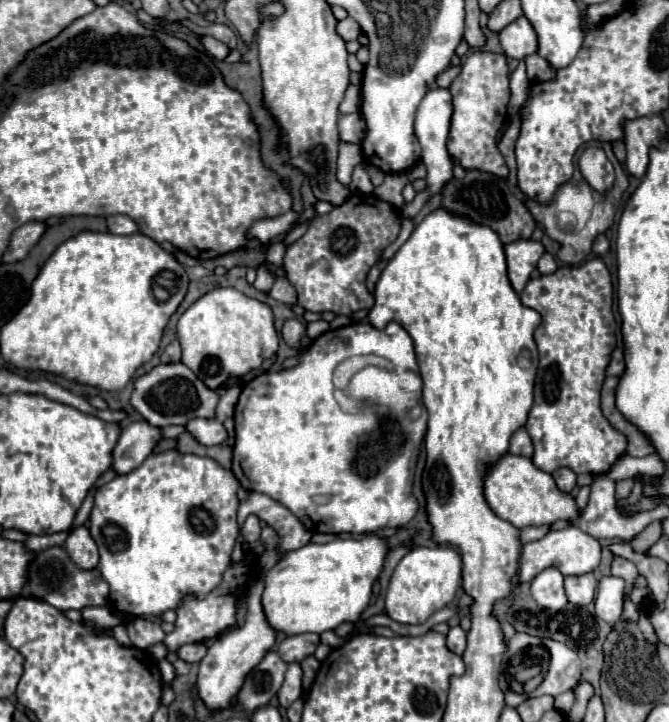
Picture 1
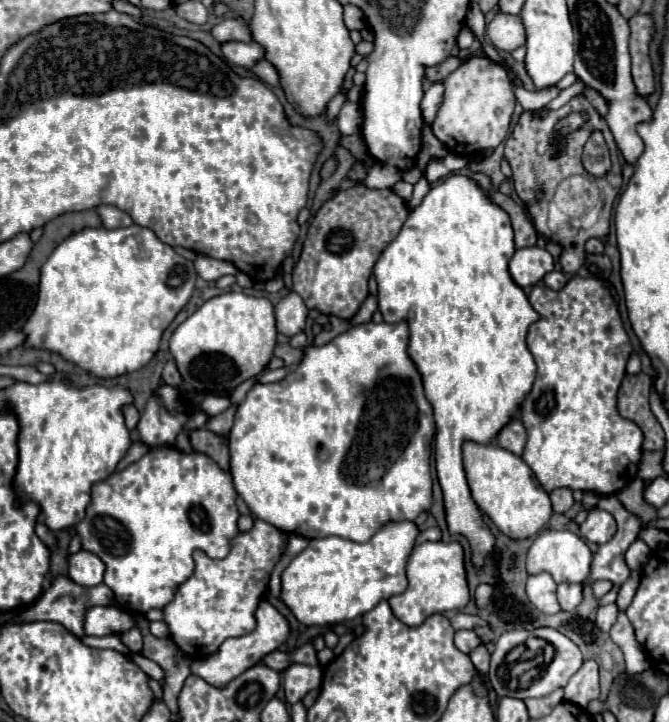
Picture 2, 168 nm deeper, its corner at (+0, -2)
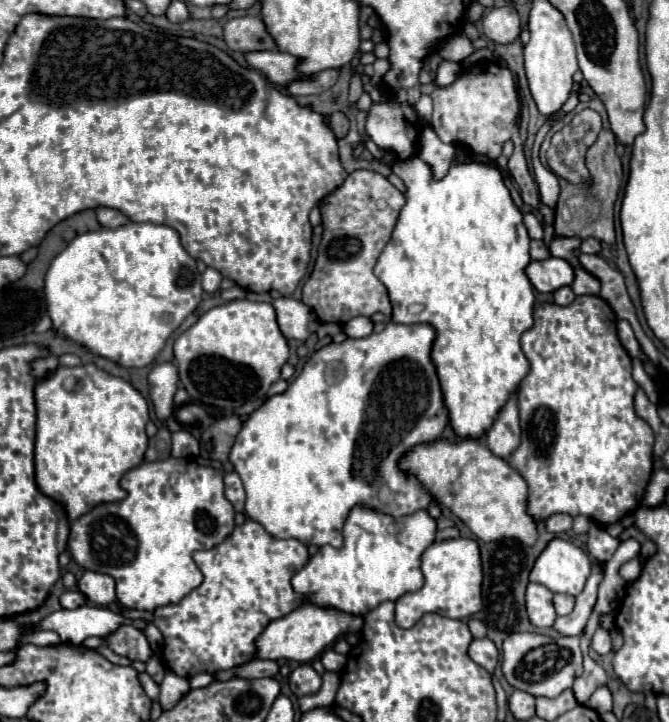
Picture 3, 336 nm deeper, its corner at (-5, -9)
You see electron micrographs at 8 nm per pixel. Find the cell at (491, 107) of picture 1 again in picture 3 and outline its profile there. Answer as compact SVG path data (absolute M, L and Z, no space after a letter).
M489 64L473 72L463 72L451 86L435 86L431 92L433 116L431 128L443 142L463 142L473 152L495 160L507 140L521 142L519 136L519 100L515 80L509 68Z

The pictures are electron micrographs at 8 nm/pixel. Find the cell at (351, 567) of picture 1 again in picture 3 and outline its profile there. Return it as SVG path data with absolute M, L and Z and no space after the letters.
M357 504L345 520L343 546L321 546L309 564L291 578L291 584L295 592L305 594L317 606L331 606L355 616L363 616L381 602L395 602L405 592L415 592L423 586L419 560L423 550L435 542L435 534L437 522L427 510L393 518Z

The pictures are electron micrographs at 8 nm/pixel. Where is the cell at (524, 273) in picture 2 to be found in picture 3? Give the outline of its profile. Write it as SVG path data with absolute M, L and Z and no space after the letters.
M547 258L547 260L535 260L527 266L527 276L535 290L549 294L563 286L571 286L575 280L575 270L569 262L561 258Z

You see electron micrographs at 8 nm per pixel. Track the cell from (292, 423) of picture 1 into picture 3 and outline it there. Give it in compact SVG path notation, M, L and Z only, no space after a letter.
M389 322L379 334L373 332L367 338L347 338L341 344L333 342L315 352L301 374L289 384L287 392L269 398L249 416L237 434L229 460L245 486L245 514L263 524L275 538L297 538L307 546L331 544L341 548L341 528L349 510L357 504L391 516L407 516L427 508L431 502L429 492L415 476L399 472L397 462L407 448L419 442L437 440L449 422L437 370L431 360L435 336L435 328L429 324L405 326Z

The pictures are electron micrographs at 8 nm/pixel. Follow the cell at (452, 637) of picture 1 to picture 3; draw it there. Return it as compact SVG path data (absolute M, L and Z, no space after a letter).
M489 638L473 640L473 642L471 642L471 646L469 646L469 656L471 656L479 666L483 666L485 670L489 670L491 674L495 672L497 662L499 662L497 646L495 646Z

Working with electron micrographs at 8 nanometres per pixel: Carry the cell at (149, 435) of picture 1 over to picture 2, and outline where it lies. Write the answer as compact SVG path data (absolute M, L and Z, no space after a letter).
M156 397L148 399L146 411L142 413L136 431L138 441L144 443L148 449L156 449L162 445L172 445L176 435L182 431L186 423L186 415L170 415Z

